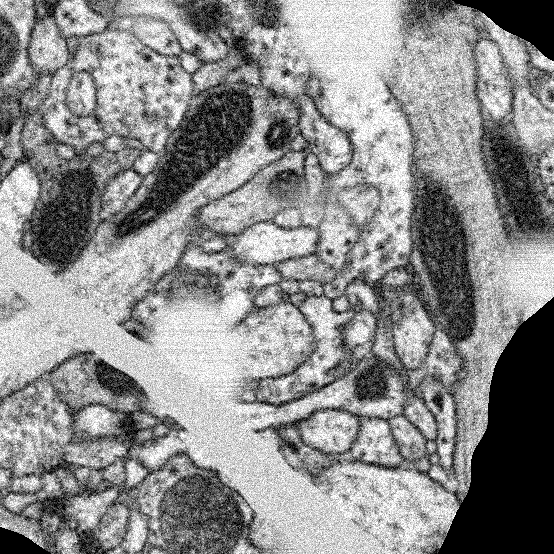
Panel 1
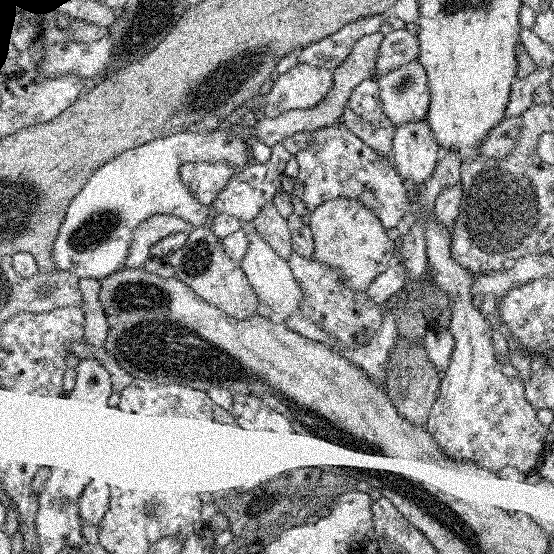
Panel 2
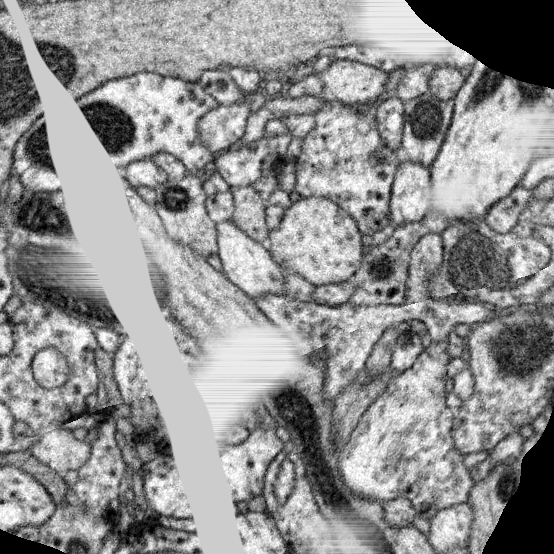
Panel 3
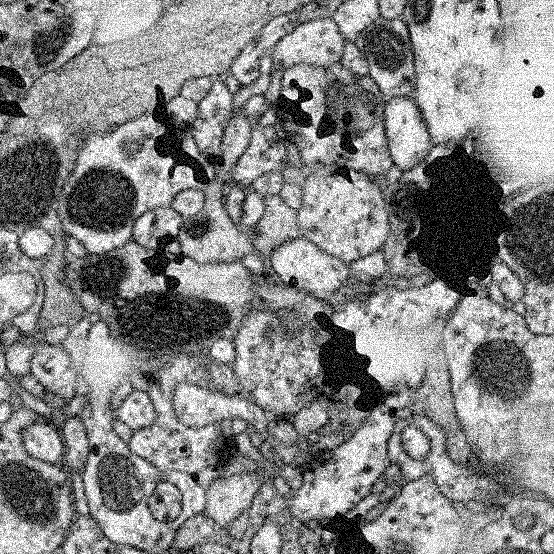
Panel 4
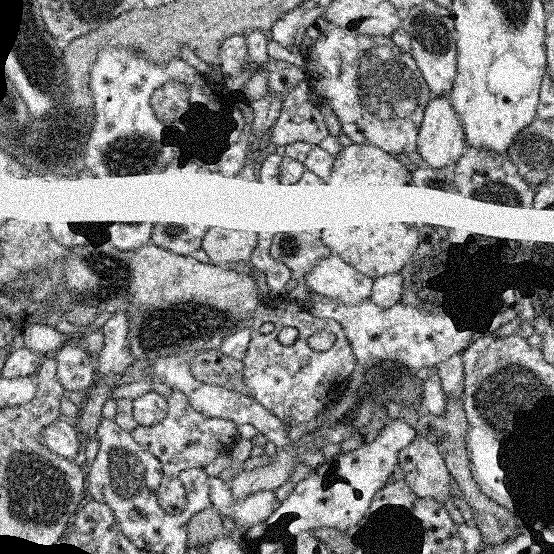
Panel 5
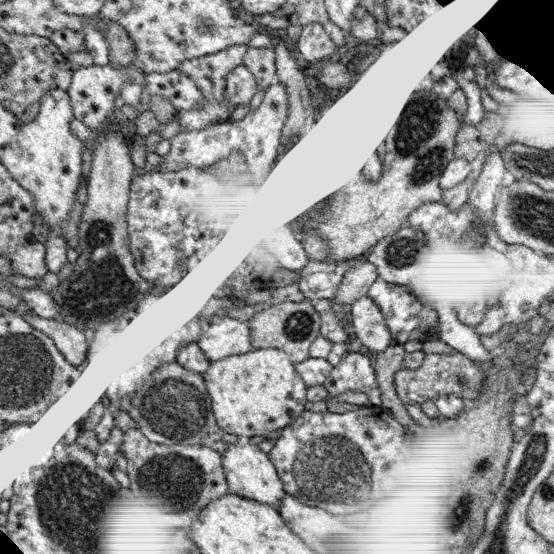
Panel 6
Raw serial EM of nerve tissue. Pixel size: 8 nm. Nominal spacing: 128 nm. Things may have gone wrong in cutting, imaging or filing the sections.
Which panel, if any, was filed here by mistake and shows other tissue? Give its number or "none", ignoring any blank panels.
none

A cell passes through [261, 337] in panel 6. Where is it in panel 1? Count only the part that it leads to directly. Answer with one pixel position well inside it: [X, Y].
[308, 267]

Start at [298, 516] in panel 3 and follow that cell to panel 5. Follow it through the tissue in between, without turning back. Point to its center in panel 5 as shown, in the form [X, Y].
[425, 470]

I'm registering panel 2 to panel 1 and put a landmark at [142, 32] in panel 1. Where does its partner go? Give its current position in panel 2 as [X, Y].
[91, 518]

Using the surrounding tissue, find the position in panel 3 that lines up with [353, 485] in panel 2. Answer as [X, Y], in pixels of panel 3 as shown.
[277, 432]

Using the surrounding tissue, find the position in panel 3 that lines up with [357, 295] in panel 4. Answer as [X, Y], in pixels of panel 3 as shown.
[296, 324]

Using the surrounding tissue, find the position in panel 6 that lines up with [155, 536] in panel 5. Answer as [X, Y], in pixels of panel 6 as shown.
[135, 0]

